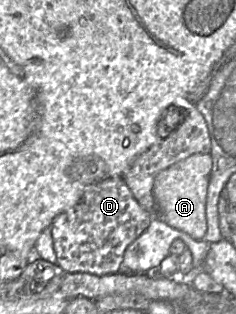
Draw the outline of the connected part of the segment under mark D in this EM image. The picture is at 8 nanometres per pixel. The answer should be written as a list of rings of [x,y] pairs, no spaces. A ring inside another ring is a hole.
[[[110,177],[89,186],[79,202],[60,213],[51,224],[56,264],[70,273],[117,273],[126,249],[148,228],[152,217],[134,198],[123,178]]]

